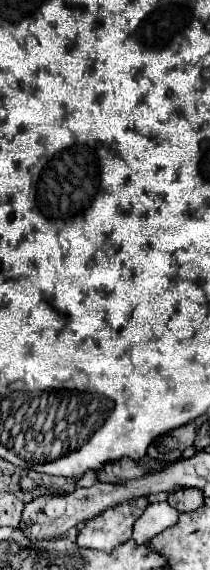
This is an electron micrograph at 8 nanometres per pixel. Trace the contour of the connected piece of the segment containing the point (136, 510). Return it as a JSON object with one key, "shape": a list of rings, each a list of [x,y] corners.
{"shape":[[[139,497],[103,511],[85,523],[77,535],[77,545],[101,551],[115,549],[119,543],[125,543],[131,537],[131,527],[147,505],[147,497]]]}

